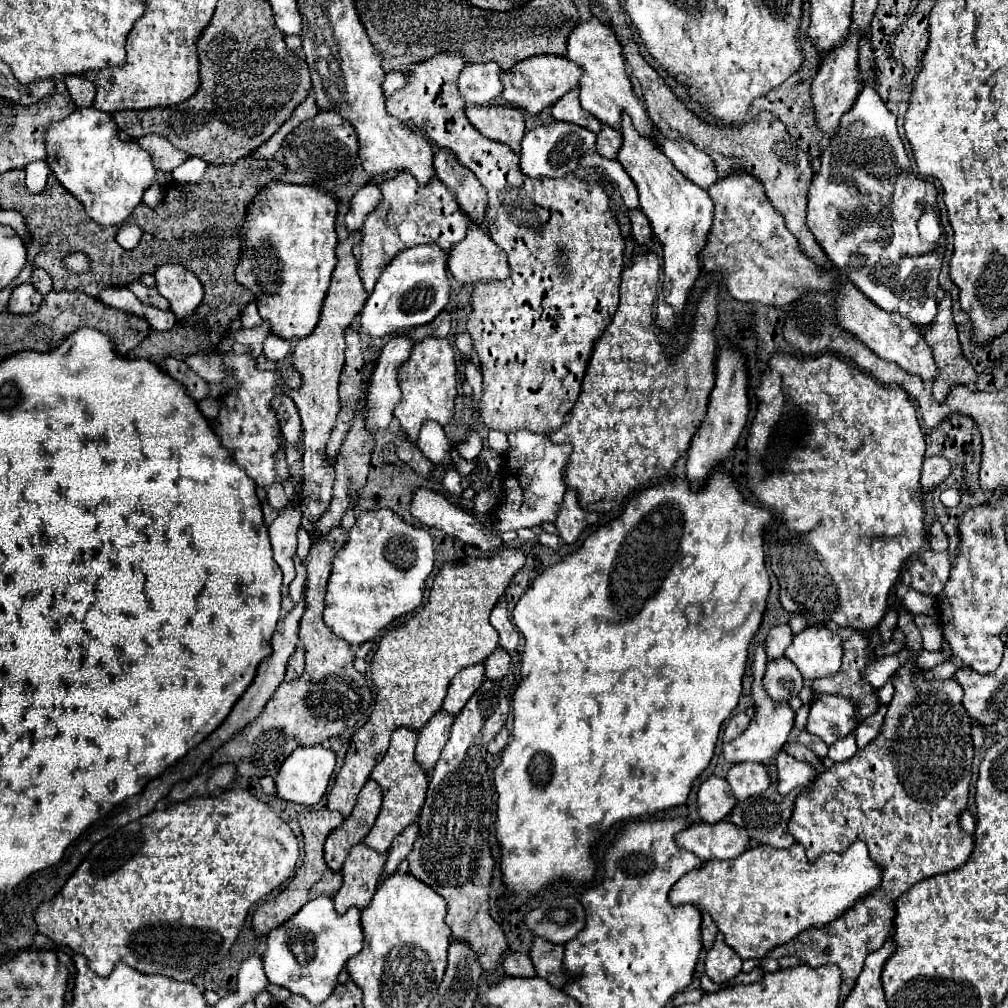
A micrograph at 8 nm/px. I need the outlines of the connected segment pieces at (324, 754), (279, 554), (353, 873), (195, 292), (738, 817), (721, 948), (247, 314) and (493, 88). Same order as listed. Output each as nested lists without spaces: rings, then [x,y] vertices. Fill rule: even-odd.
[[[314,745],[314,747],[298,747],[290,753],[290,757],[282,763],[280,771],[276,773],[274,781],[276,781],[276,795],[284,801],[290,803],[298,803],[298,805],[306,805],[312,807],[316,805],[322,795],[326,793],[330,775],[334,771],[334,753],[322,745]]]
[[[288,505],[278,513],[274,523],[268,527],[272,549],[274,549],[274,561],[280,565],[284,573],[284,587],[288,587],[294,579],[294,563],[292,557],[296,555],[296,531],[300,527],[302,511],[298,505]]]
[[[358,843],[352,847],[344,867],[342,867],[342,887],[338,895],[334,897],[336,913],[344,915],[350,907],[364,909],[380,881],[384,863],[386,863],[388,853],[378,853],[378,851],[368,851],[364,843]]]
[[[180,265],[158,267],[154,279],[158,285],[158,293],[170,301],[176,319],[192,315],[192,311],[196,311],[203,299],[201,283],[193,273]]]
[[[774,765],[768,767],[768,769],[770,769],[770,775],[772,775],[770,787],[764,791],[764,795],[756,795],[752,799],[740,801],[734,807],[734,811],[730,815],[730,821],[738,827],[744,827],[748,831],[748,835],[752,839],[760,841],[762,845],[770,845],[770,847],[776,847],[776,849],[786,849],[794,843],[794,837],[788,833],[788,821],[790,821],[790,815],[792,815],[792,809],[794,809],[794,799],[800,793],[800,789],[790,791],[788,795],[780,795],[776,791],[776,769],[774,769]]]
[[[718,933],[712,949],[706,953],[706,961],[704,961],[706,975],[714,983],[722,985],[728,979],[736,977],[740,973],[740,969],[742,969],[742,959],[724,943],[722,933]]]
[[[250,303],[242,315],[240,315],[240,321],[242,321],[242,327],[256,327],[262,323],[260,315],[258,315],[258,309],[256,309],[256,303]]]
[[[470,63],[468,67],[464,67],[458,79],[458,87],[464,95],[464,101],[470,105],[488,105],[490,101],[494,101],[502,93],[500,75],[502,69],[496,63]]]

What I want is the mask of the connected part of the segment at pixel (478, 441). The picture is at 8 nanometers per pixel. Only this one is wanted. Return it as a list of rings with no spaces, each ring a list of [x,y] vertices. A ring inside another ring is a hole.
[[[472,431],[468,435],[468,439],[464,439],[464,441],[458,443],[458,453],[464,459],[468,459],[468,461],[476,461],[478,455],[480,455],[480,451],[482,451],[482,445],[484,445],[482,443],[482,435],[478,431]]]

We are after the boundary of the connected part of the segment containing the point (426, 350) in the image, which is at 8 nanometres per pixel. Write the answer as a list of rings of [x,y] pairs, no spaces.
[[[426,337],[424,341],[416,343],[410,359],[402,363],[398,371],[398,385],[402,391],[402,399],[400,405],[394,407],[394,417],[400,421],[400,429],[408,437],[408,441],[416,443],[418,431],[424,421],[436,421],[442,427],[446,427],[454,415],[454,401],[458,395],[456,359],[448,339]]]

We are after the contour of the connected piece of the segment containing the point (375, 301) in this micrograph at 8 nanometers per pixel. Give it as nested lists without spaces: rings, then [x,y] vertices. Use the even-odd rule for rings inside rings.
[[[418,245],[400,251],[382,271],[372,297],[366,299],[360,323],[370,337],[384,337],[430,323],[450,299],[450,283],[446,273],[448,253],[438,245]]]

